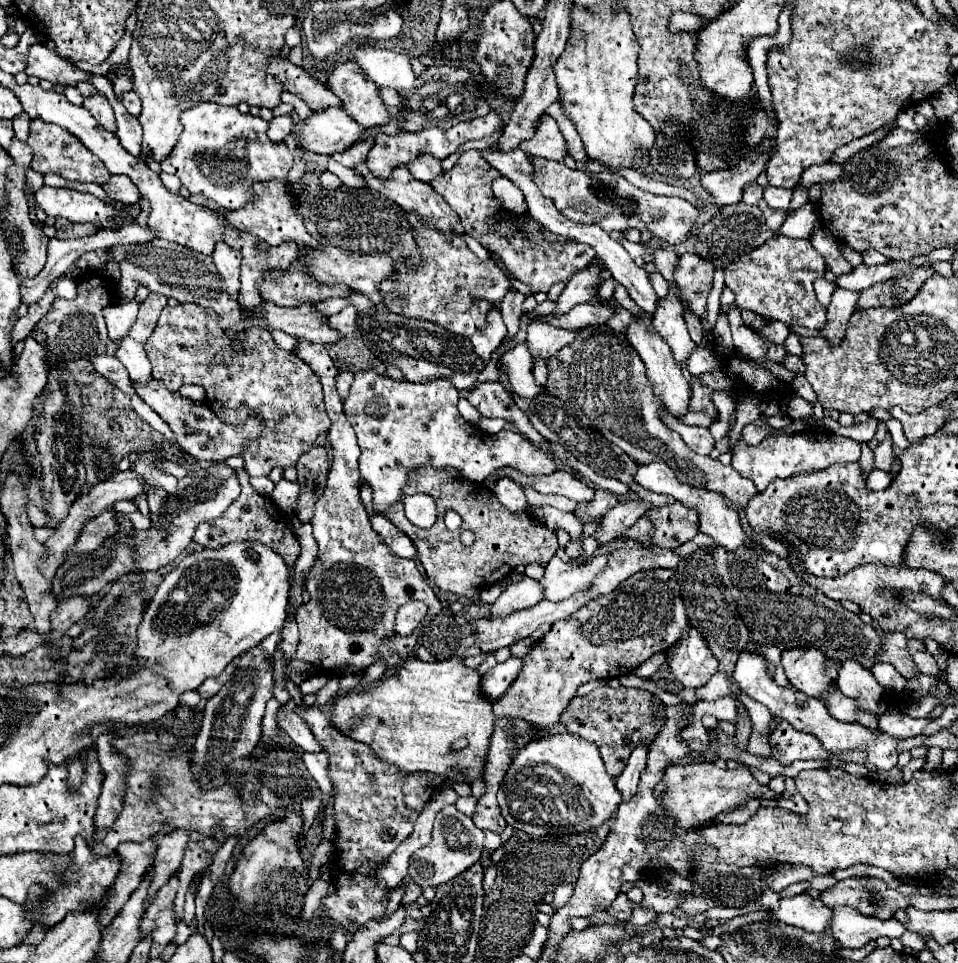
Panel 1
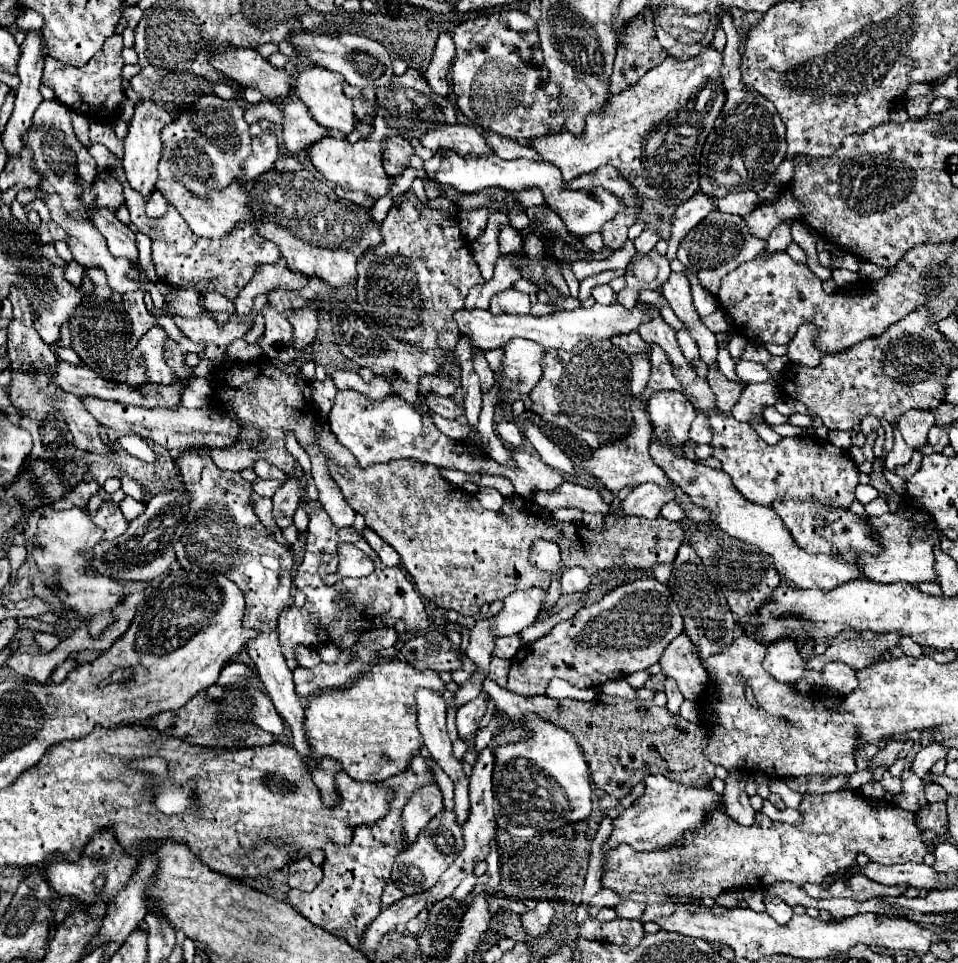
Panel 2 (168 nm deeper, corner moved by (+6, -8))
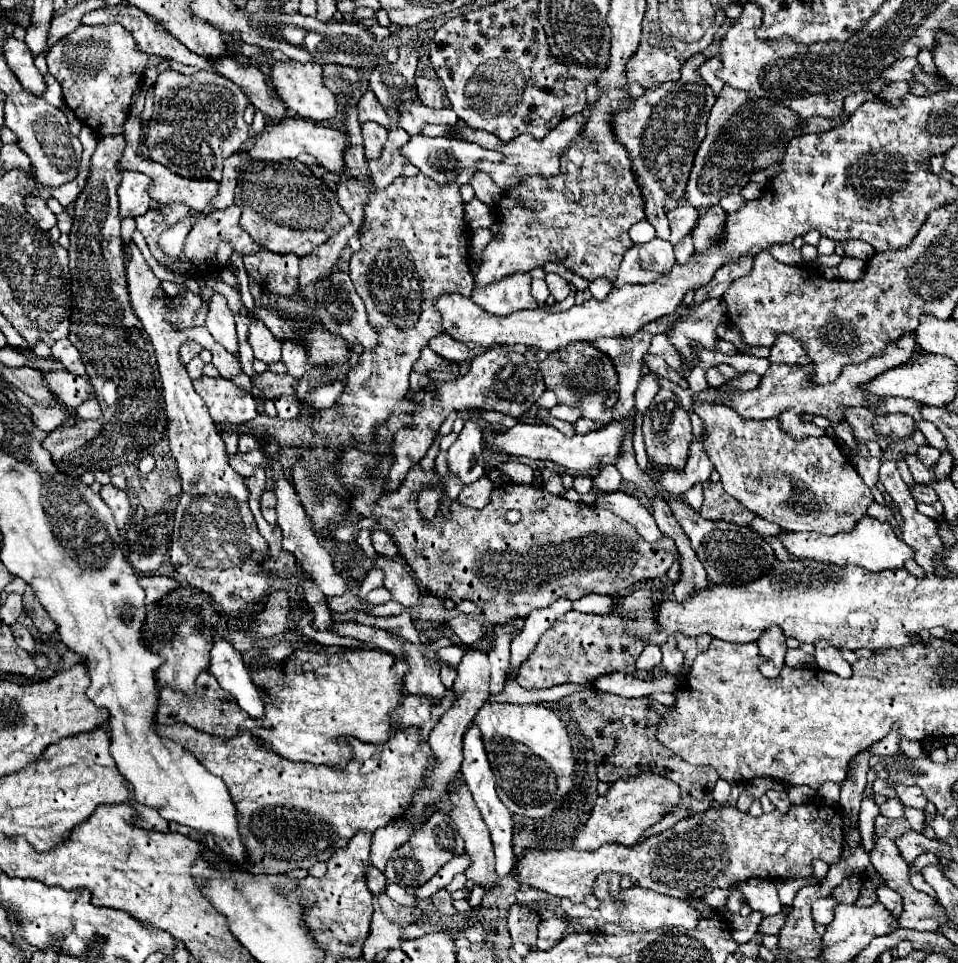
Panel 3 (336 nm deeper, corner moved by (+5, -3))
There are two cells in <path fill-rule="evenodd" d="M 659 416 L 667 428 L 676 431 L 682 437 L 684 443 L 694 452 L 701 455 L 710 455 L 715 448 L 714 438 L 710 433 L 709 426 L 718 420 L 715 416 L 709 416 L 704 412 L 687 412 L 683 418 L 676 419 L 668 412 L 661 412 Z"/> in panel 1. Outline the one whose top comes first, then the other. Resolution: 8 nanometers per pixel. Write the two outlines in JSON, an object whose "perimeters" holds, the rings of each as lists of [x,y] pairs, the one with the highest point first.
{"perimeters":[[[[687,412],[687,415],[684,415],[683,418],[680,418],[681,422],[684,424],[699,426],[704,428],[709,428],[711,424],[714,424],[718,420],[715,416],[709,416],[704,412]]],[[[661,412],[659,416],[663,424],[667,428],[671,428],[672,431],[676,431],[682,437],[684,443],[689,448],[692,448],[694,452],[701,455],[710,455],[712,449],[715,448],[716,440],[712,437],[709,428],[684,424],[680,419],[676,419],[675,416],[671,416],[668,412]]]]}

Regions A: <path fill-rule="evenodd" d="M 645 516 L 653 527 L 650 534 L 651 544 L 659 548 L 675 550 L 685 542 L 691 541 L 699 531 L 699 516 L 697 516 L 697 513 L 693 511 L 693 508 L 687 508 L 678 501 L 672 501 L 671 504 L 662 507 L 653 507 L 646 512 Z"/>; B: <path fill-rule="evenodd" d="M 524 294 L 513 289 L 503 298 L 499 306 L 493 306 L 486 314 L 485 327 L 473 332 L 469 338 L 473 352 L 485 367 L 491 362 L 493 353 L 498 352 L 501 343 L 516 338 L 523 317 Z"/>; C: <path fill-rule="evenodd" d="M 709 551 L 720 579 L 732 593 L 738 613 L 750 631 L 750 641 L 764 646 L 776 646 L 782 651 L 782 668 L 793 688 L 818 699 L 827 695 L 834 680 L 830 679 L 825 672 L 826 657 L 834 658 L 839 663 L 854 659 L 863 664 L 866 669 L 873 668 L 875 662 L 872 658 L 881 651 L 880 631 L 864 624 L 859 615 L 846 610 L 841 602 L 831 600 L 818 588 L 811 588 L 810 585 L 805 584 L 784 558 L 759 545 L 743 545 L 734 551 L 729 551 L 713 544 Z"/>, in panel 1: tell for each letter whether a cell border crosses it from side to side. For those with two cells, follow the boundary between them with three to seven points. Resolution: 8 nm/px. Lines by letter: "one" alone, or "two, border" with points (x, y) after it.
A: one
B: two, border (498, 306), (497, 310), (501, 314), (506, 330), (504, 336), (506, 339)
C: two, border (782, 651), (785, 648), (806, 648), (812, 646), (818, 648), (826, 656)

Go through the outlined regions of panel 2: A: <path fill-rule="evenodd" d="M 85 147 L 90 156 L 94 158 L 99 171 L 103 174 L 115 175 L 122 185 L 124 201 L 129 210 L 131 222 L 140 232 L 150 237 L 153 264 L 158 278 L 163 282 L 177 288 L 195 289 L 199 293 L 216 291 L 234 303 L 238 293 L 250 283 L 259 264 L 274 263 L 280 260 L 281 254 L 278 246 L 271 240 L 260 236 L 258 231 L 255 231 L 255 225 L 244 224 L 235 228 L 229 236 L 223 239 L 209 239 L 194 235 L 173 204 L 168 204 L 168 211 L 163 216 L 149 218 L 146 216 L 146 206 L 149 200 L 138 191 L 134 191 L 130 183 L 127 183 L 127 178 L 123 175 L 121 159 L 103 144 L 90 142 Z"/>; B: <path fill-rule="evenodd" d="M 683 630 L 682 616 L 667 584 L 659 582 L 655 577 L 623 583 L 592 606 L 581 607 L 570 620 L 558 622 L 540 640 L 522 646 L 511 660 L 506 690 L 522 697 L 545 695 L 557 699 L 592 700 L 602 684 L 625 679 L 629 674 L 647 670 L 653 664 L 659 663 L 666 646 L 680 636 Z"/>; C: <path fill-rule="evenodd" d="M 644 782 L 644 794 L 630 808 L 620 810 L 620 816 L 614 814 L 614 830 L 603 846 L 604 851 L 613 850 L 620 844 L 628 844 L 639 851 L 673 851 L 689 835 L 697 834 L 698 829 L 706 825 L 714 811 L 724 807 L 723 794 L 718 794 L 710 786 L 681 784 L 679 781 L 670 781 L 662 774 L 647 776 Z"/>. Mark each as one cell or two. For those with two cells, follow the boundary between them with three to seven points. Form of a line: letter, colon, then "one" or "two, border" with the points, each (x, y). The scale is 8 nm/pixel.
A: one
B: two, border (597, 690), (593, 687), (575, 687), (568, 681), (554, 678), (547, 685), (545, 694)
C: one

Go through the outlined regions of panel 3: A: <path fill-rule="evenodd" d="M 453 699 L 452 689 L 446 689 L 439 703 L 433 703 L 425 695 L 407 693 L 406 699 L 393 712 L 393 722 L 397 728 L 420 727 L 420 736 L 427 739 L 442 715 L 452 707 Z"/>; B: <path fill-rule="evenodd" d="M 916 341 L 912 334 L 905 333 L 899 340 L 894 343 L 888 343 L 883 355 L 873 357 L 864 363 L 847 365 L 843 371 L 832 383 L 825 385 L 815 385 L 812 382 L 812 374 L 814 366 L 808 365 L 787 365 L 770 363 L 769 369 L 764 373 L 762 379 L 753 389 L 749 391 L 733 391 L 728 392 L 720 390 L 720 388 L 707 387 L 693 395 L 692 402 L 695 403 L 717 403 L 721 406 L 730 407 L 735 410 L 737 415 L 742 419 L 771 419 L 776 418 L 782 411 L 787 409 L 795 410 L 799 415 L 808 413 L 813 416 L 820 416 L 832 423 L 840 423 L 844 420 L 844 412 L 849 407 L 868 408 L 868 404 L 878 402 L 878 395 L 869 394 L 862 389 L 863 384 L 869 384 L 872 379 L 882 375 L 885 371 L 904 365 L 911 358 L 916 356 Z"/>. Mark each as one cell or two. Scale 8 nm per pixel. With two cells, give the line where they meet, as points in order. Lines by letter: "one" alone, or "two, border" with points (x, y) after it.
A: one
B: one

